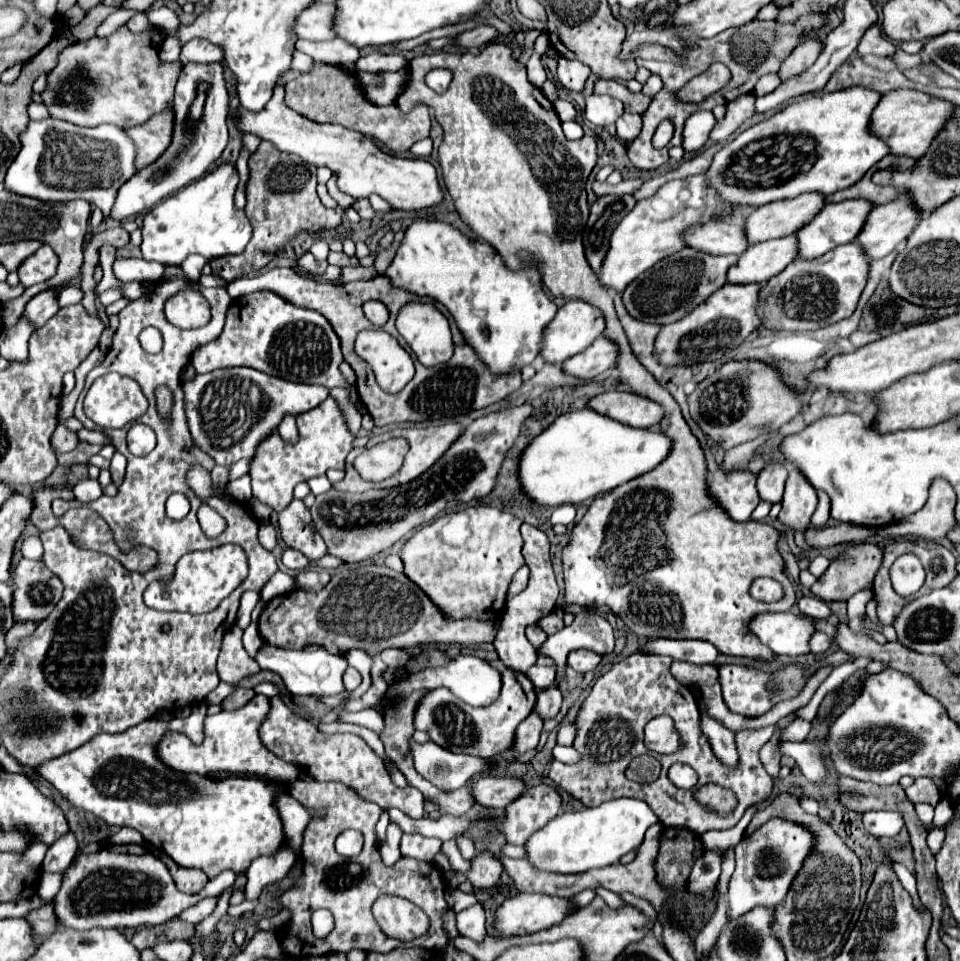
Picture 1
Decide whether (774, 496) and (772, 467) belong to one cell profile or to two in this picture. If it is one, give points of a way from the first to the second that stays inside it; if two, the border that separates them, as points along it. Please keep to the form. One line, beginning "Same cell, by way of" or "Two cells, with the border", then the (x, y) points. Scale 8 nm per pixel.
Same cell, by way of (779, 480)

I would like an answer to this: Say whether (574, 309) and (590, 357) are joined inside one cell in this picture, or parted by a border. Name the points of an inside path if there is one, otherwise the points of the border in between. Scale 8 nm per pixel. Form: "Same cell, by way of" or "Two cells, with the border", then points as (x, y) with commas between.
Two cells, with the border (562, 364), (567, 358), (582, 352), (599, 336), (603, 335)

